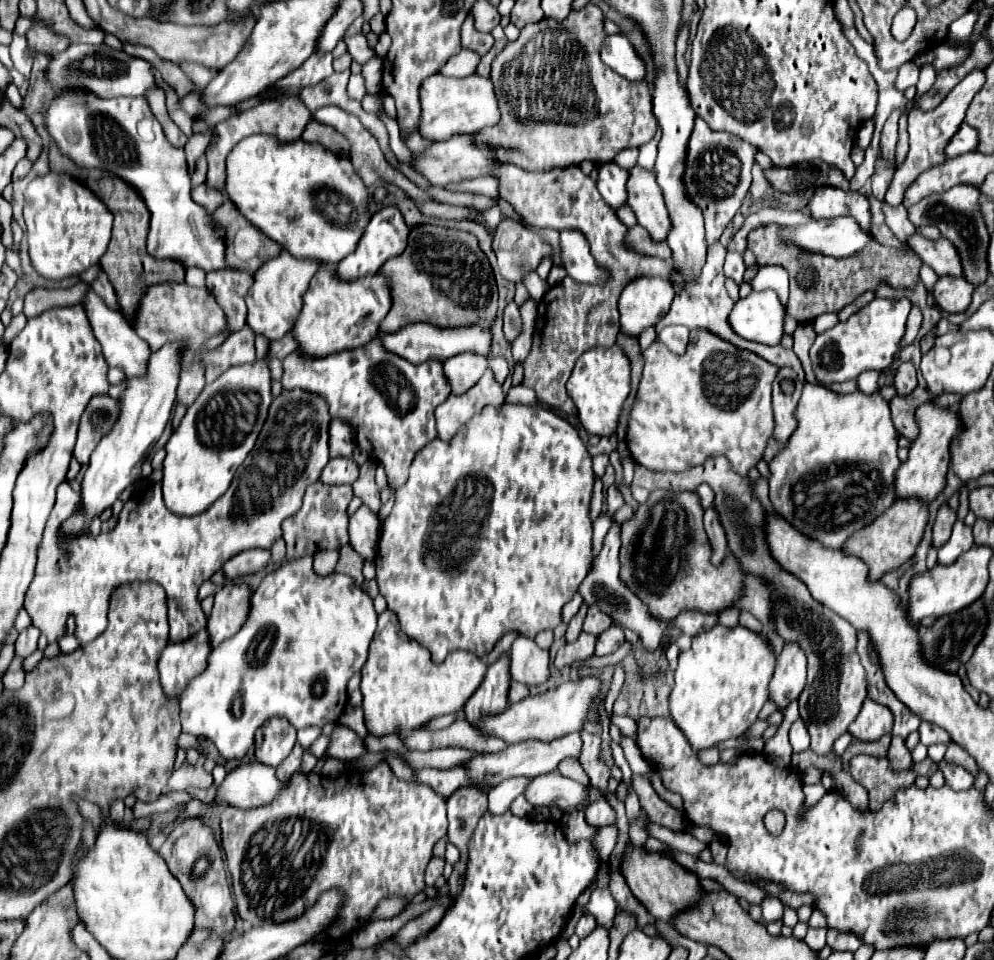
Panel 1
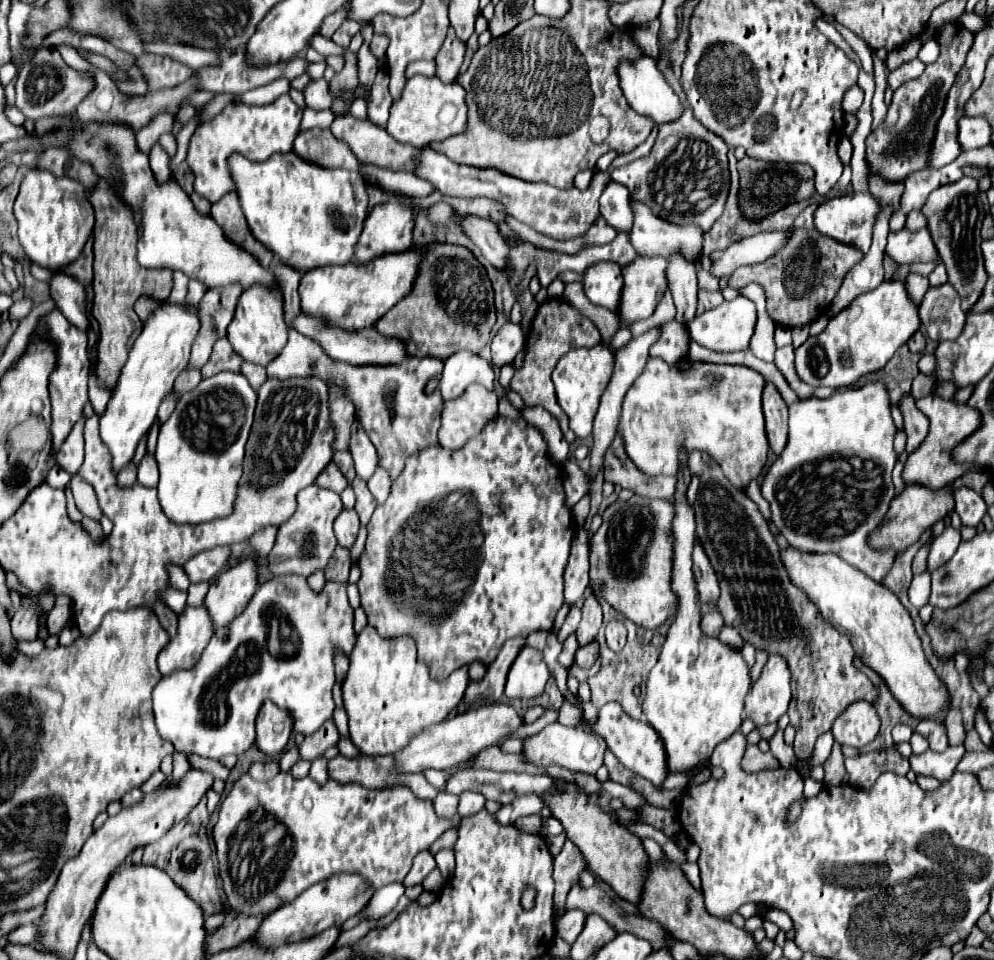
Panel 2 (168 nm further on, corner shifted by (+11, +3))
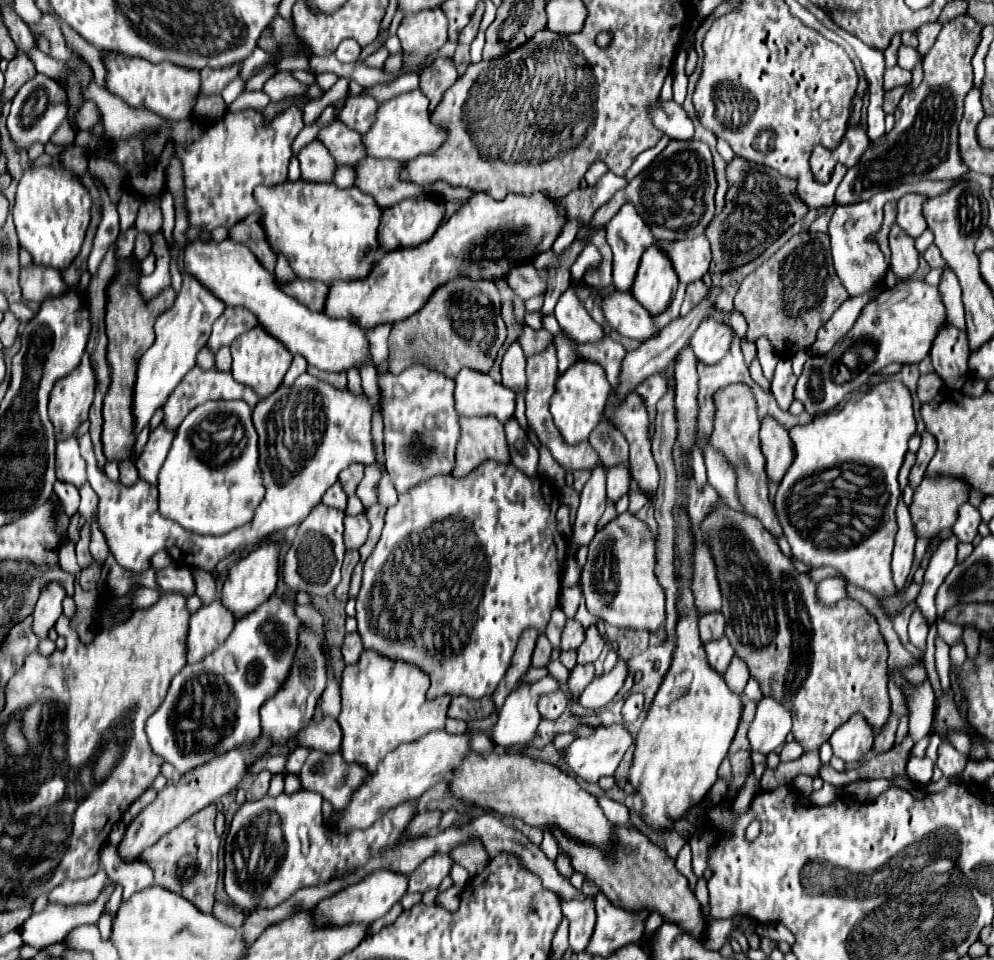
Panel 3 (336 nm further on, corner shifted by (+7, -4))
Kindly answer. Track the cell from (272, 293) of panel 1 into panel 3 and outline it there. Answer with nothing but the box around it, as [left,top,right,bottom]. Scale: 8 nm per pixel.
[230,323,292,397]

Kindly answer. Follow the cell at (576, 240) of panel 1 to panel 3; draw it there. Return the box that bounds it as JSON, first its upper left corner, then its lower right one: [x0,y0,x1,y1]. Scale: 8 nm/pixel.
[600,289,656,341]

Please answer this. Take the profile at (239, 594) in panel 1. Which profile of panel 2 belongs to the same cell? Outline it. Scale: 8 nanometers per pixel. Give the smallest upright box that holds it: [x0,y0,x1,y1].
[204,558,258,628]

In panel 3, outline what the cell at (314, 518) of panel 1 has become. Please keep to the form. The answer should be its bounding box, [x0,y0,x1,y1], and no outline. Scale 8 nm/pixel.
[282,503,344,597]

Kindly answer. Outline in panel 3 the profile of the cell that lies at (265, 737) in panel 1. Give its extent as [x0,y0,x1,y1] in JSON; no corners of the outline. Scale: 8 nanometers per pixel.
[260,627,326,745]

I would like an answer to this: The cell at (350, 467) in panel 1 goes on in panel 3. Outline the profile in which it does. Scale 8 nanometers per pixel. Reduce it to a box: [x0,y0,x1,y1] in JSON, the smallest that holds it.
[322,481,346,511]

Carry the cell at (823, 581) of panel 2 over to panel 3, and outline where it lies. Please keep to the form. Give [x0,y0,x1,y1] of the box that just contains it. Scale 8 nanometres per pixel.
[816,577,848,605]

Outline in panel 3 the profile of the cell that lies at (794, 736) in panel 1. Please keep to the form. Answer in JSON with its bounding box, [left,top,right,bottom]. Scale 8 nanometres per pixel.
[780,741,804,761]

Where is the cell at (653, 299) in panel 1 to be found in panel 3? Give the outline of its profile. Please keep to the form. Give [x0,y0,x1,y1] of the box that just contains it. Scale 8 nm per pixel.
[632,245,678,315]

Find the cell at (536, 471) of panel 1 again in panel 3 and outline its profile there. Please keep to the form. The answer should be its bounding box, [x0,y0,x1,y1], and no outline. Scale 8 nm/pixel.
[356,461,568,699]

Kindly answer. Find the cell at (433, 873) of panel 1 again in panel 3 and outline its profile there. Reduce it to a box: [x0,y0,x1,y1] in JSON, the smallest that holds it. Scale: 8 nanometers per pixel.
[408,853,452,893]

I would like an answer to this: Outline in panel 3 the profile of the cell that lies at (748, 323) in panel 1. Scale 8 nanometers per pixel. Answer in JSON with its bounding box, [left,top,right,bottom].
[690,317,734,365]

